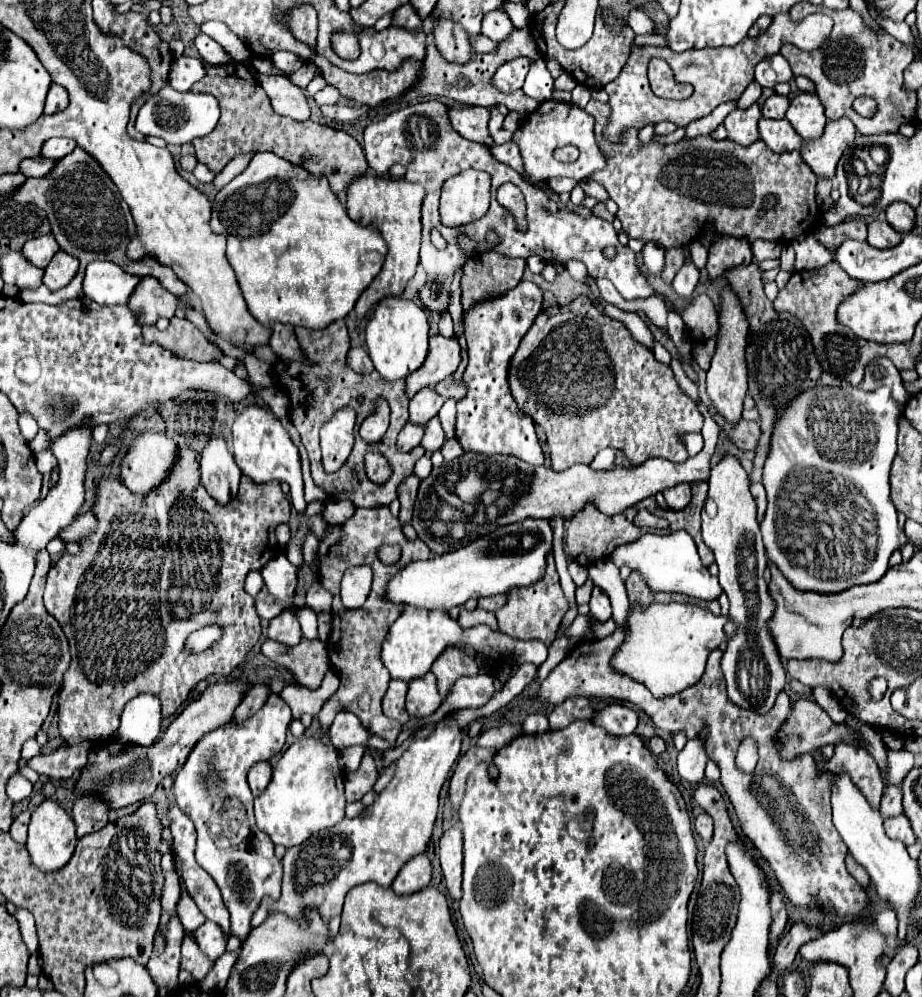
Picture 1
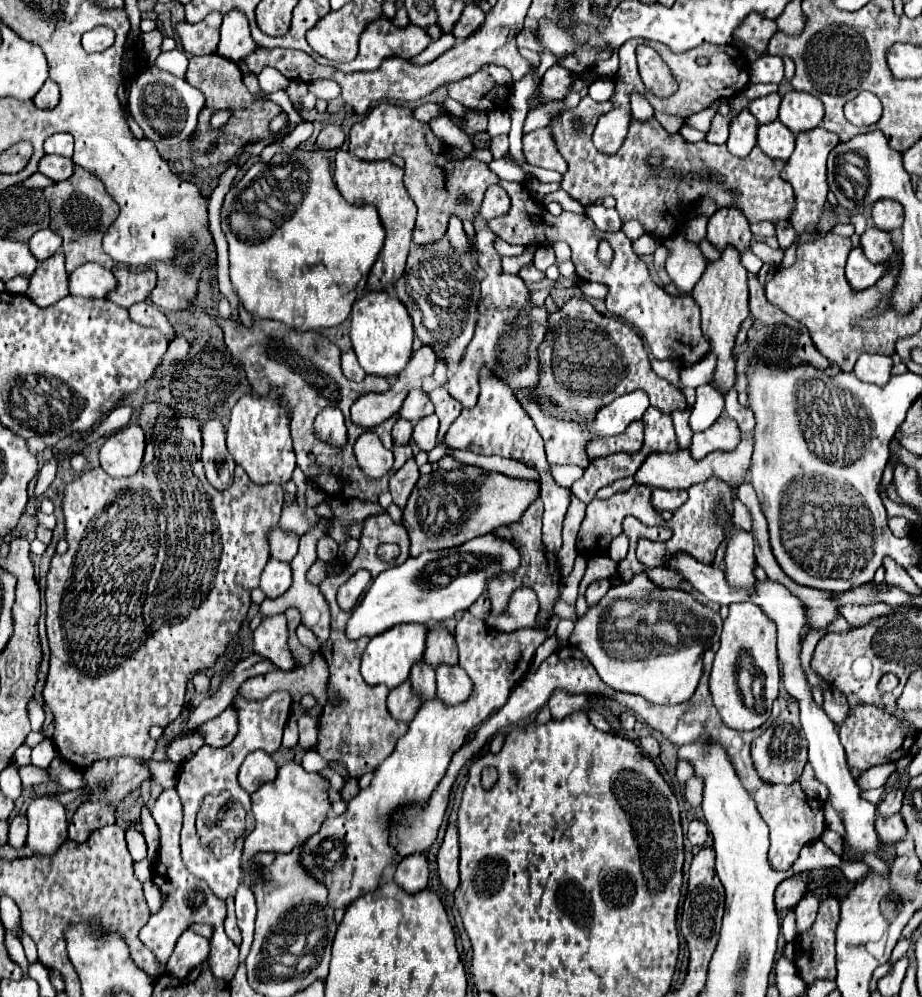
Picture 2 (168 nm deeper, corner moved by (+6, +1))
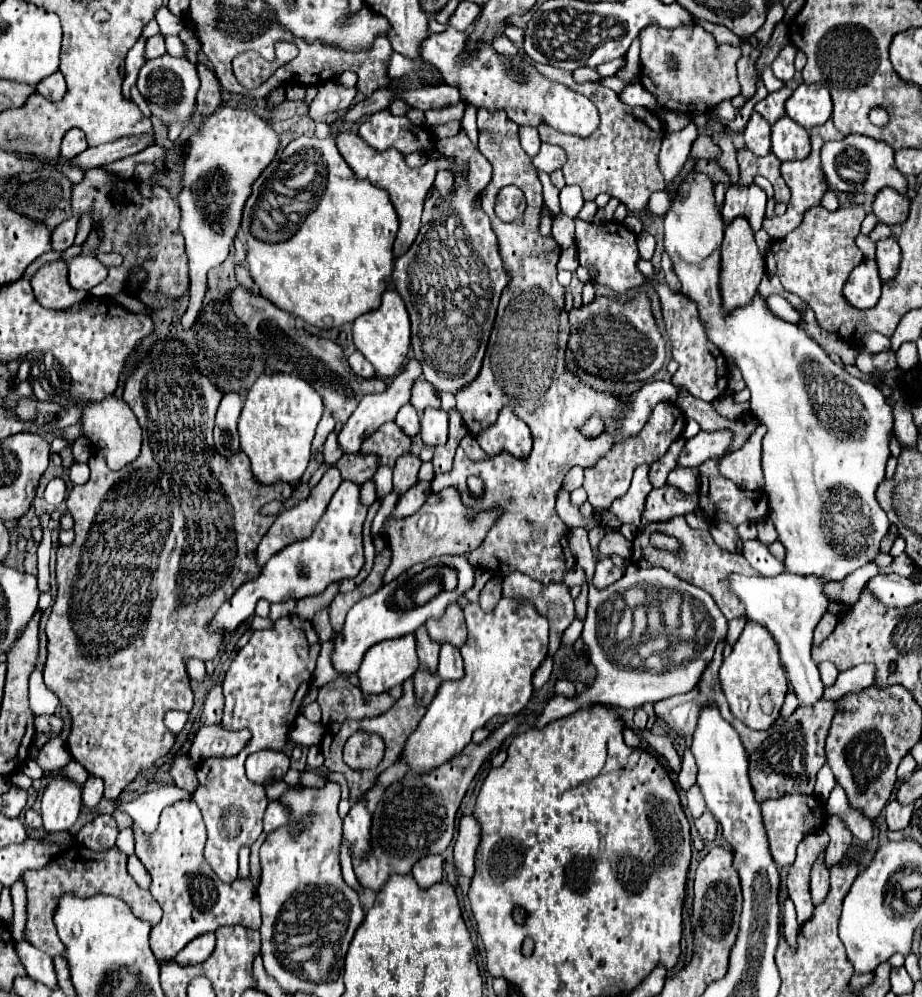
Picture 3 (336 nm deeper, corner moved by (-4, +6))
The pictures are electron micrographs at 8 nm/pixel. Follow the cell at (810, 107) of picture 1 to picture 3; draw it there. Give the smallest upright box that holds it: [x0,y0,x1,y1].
[786,83,832,129]

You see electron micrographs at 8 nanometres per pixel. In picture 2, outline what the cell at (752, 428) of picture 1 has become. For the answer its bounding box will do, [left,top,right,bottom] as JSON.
[688,414,740,460]

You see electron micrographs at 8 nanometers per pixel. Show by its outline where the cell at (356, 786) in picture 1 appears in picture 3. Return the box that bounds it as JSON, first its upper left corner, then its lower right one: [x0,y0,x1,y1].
[300,769,328,787]

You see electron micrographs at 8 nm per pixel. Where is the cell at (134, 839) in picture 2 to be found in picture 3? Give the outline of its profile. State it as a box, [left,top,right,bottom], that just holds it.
[116,827,134,855]

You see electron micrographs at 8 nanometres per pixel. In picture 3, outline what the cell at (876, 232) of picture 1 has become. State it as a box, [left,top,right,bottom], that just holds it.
[876,237,900,281]

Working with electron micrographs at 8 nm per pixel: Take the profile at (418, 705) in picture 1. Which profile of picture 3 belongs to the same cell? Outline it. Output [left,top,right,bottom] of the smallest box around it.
[416,629,440,673]

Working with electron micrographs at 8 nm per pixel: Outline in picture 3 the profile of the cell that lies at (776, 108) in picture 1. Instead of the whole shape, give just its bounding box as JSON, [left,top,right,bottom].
[754,87,792,125]

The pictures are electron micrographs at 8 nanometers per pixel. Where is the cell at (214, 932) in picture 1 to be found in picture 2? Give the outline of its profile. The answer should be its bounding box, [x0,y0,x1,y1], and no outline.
[166,930,210,978]

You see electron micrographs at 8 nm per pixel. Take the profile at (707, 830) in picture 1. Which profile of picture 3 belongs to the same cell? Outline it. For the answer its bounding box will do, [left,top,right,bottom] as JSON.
[696,811,718,843]

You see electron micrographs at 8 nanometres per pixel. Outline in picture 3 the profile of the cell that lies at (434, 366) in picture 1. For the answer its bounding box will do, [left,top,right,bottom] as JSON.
[338,359,422,453]

